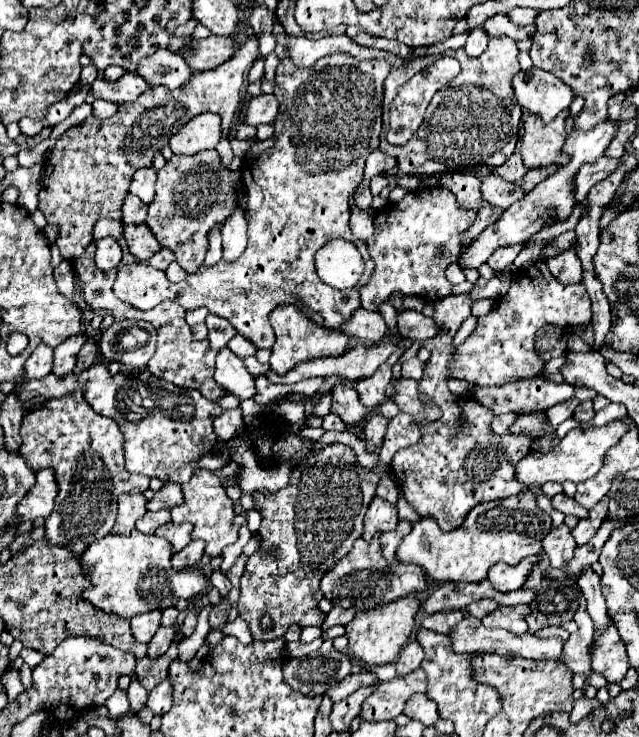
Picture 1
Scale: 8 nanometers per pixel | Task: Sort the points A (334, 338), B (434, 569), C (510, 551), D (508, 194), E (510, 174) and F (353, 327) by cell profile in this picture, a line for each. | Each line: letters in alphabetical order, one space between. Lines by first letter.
A
B C
D
E
F

